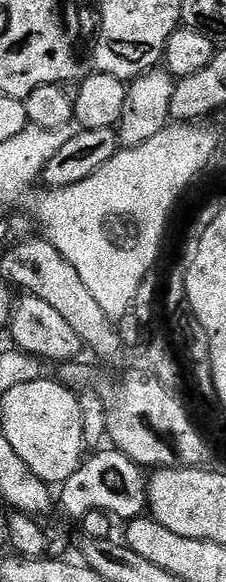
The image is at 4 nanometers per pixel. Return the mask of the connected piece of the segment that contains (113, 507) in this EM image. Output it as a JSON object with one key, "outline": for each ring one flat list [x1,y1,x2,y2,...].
{"outline":[[113,447,96,450,77,467,57,493,59,509,73,521,79,521,87,513,103,511,121,521,140,518,148,506,148,484,144,470,121,451]]}

